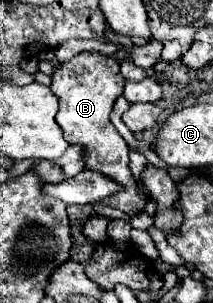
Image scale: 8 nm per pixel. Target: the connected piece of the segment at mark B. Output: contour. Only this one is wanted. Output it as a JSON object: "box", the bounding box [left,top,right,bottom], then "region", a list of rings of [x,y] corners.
{"box":[50,51,146,215],"region":[[[94,51],[78,53],[76,57],[54,65],[50,87],[52,87],[54,95],[58,95],[58,99],[60,99],[60,111],[56,115],[56,121],[62,127],[66,141],[84,145],[86,167],[98,169],[100,173],[114,179],[116,183],[122,183],[126,187],[126,193],[130,193],[130,195],[116,195],[116,197],[108,199],[106,203],[116,205],[118,209],[126,211],[128,215],[136,215],[144,207],[146,201],[142,197],[138,197],[136,181],[128,169],[128,145],[108,119],[108,115],[114,107],[114,101],[124,91],[124,79],[120,75],[118,61],[110,55],[102,55],[102,53],[94,53]]]}

